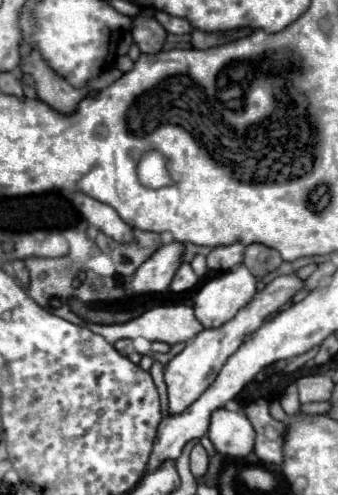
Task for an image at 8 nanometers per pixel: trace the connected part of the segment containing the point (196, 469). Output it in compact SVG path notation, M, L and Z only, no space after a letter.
M195 444L193 452L191 452L191 472L195 478L203 478L207 474L207 466L209 466L209 456L205 452L205 448L201 444Z

